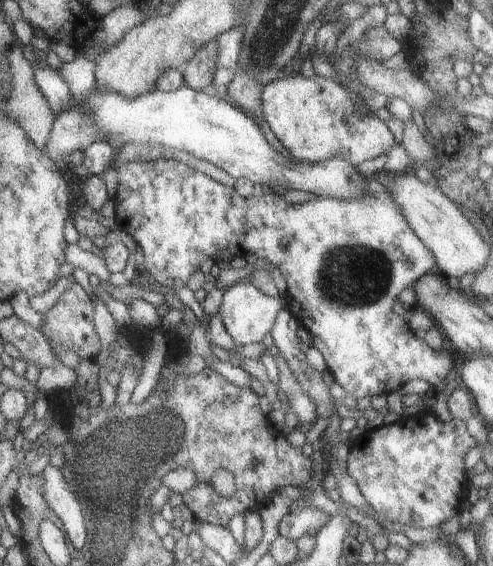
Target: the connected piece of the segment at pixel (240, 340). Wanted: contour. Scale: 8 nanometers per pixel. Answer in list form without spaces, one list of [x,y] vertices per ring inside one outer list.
[[[246,279],[232,284],[222,293],[217,314],[219,314],[225,332],[231,337],[234,346],[244,348],[246,344],[259,342],[269,332],[277,314],[281,312],[283,302],[284,299],[279,295],[277,298],[265,296],[257,288],[253,288],[249,279]]]

